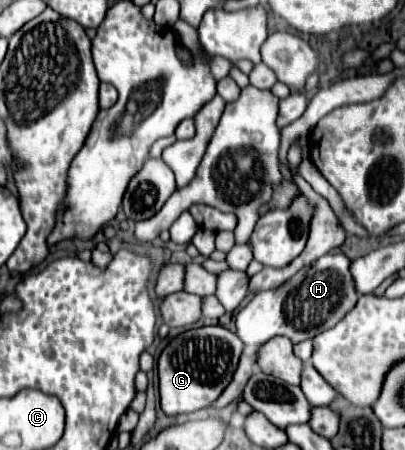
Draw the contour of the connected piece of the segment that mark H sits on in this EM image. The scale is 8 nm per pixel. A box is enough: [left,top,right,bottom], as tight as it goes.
[235,253,357,347]

